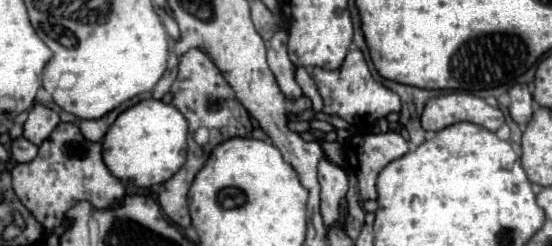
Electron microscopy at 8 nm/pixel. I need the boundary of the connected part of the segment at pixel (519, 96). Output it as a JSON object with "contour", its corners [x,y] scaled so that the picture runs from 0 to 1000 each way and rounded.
{"contour":[[[931,346],[924,370],[920,370],[928,419],[920,435],[924,451],[924,476],[938,500],[938,508],[953,508],[967,459],[964,443],[964,378],[957,362],[957,346]]]}

